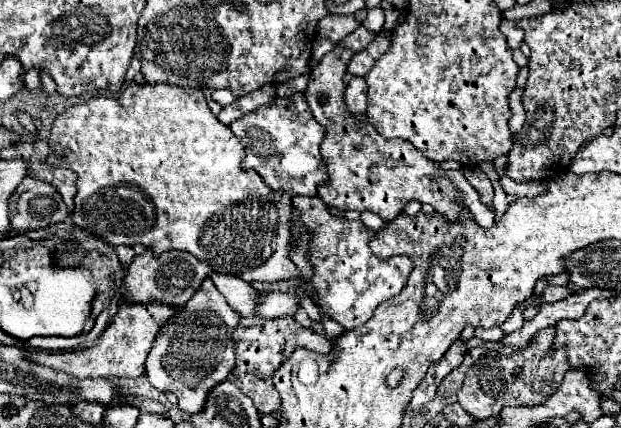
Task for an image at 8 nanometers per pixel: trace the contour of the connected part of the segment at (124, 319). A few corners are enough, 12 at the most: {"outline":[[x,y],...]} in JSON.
{"outline":[[119,304],[97,344],[27,350],[75,378],[139,378],[177,308]]}

